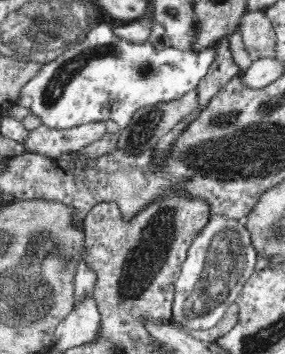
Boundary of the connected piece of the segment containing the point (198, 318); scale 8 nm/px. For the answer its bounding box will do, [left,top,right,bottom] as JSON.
[172,215,257,330]

